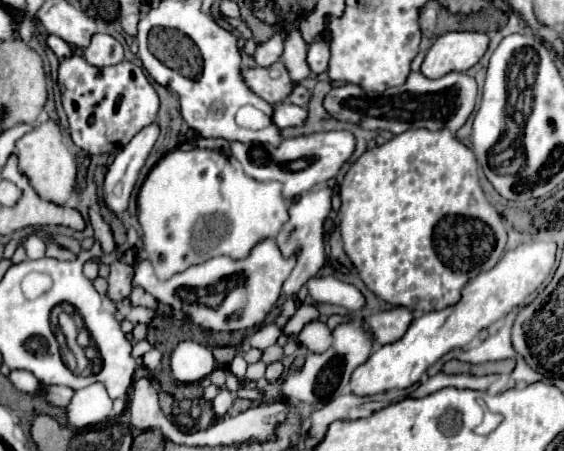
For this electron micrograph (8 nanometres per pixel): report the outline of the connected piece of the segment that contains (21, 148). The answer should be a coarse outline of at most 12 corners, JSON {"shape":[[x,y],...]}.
{"shape":[[52,119],[16,141],[20,171],[64,205],[78,167]]}

